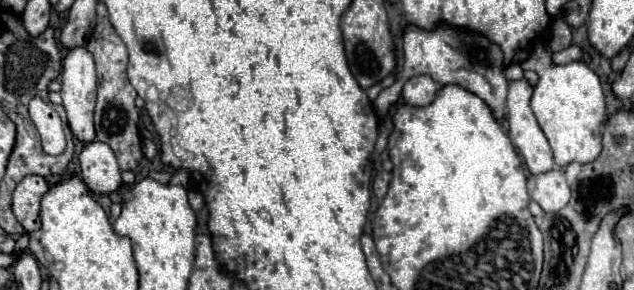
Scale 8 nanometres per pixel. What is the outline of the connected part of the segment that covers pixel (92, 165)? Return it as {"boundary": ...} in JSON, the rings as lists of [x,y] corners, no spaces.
{"boundary":[[[92,141],[84,145],[78,159],[82,167],[80,175],[92,193],[110,195],[122,185],[116,157],[106,143]]]}

